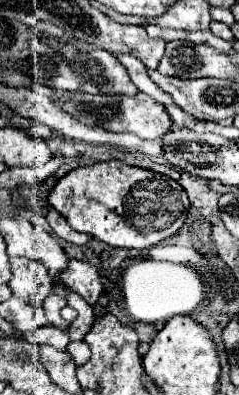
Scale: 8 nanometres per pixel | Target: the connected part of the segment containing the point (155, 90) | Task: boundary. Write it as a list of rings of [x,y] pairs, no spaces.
[[[117,53],[115,57],[117,57],[117,59],[121,61],[121,65],[127,69],[131,81],[135,83],[135,87],[137,87],[141,93],[151,95],[153,99],[157,99],[157,95],[165,95],[165,93],[149,79],[147,67],[145,67],[133,53]]]

